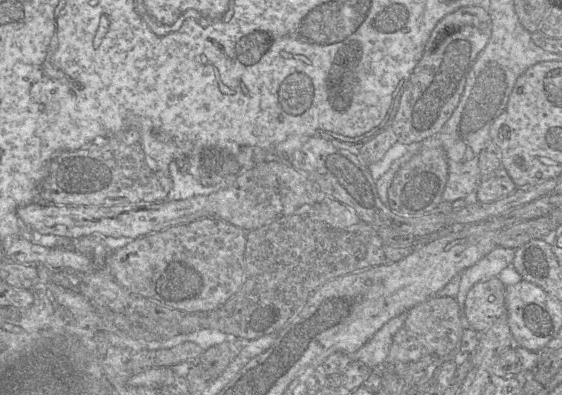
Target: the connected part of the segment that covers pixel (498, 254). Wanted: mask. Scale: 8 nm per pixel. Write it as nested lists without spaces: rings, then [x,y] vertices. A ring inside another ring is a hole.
[[[496,246],[477,263],[462,271],[456,300],[461,311],[461,321],[464,325],[464,330],[469,327],[464,314],[465,299],[469,290],[482,280],[498,277],[504,268],[512,264],[514,256],[515,249]]]

